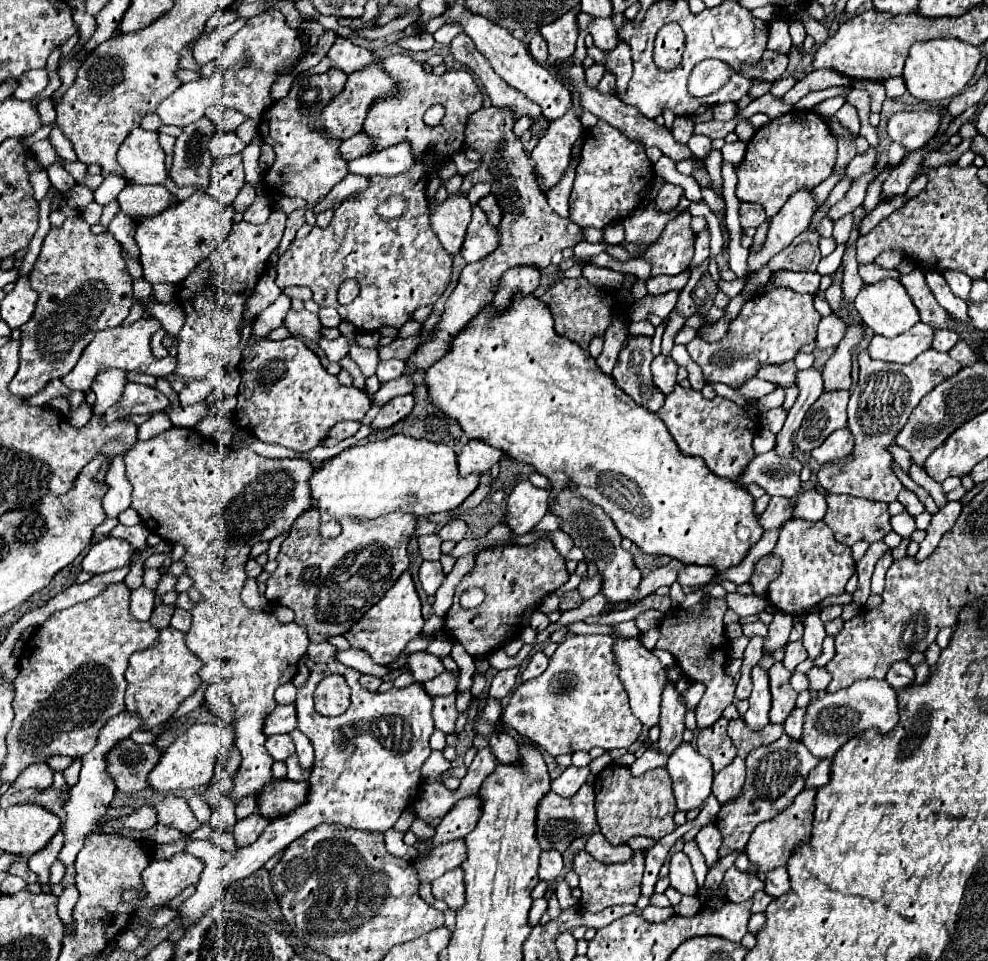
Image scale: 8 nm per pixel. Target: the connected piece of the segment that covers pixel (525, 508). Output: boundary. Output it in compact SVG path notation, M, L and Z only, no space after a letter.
M528 480L516 484L506 498L506 526L514 536L530 532L548 512L548 490L534 488Z

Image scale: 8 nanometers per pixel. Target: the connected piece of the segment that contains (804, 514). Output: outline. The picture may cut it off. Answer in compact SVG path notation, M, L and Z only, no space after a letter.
M818 490L802 492L794 502L794 518L818 522L824 518L824 512L826 512L826 500Z

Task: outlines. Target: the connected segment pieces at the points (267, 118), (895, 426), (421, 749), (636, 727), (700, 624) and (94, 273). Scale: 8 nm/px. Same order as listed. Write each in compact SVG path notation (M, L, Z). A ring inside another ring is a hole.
M330 68L326 74L294 80L290 94L284 100L274 102L260 118L258 134L276 152L276 160L266 172L264 182L274 182L276 192L280 194L304 198L308 208L318 204L346 176L346 160L338 156L340 140L326 140L326 136L318 136L318 132L310 132L310 120L318 116L318 108L322 108L326 100L342 92L346 78L346 72Z
M858 350L860 380L848 402L848 428L854 434L854 460L844 466L824 466L818 472L818 484L830 494L848 494L887 504L896 501L903 485L890 470L892 456L886 446L894 444L894 436L906 424L916 404L942 380L960 370L960 362L944 352L926 350L912 364L888 364L870 360L866 350Z
M320 662L310 668L306 684L298 686L294 702L298 730L302 730L314 746L314 766L310 770L310 778L306 780L308 796L298 808L270 820L254 844L238 848L232 854L220 850L210 840L188 842L186 852L200 858L204 862L204 870L196 884L196 892L180 906L186 930L216 904L226 886L230 886L234 880L254 874L266 860L282 852L290 842L314 826L340 824L346 828L386 832L414 802L422 784L420 768L432 752L428 744L434 732L432 698L418 682L410 684L408 688L392 688L386 694L368 692L360 686L360 676L362 674L358 670L350 670L340 662ZM324 674L346 676L346 682L352 690L352 704L338 718L326 718L314 710L314 690Z
M610 636L566 638L550 658L546 672L538 676L538 680L528 680L512 692L510 702L502 714L502 722L514 728L520 736L542 746L552 756L574 754L578 750L588 752L594 746L600 746L604 750L630 748L642 730L642 722L630 712L626 688L618 676L614 640L610 640Z
M708 598L708 602L698 602L692 608L688 608L686 614L664 616L662 622L658 624L660 638L658 638L656 648L668 650L676 658L676 662L682 668L686 678L690 678L694 682L702 682L706 686L706 692L694 710L698 728L712 726L722 716L724 708L728 708L734 700L736 680L734 680L734 676L730 676L726 672L726 666L724 666L730 660L730 656L726 652L728 638L724 634L724 622L722 622L722 616L726 610L728 610L728 606L726 606L724 598Z
M68 218L62 228L50 228L48 236L44 238L42 252L30 272L30 284L32 290L38 292L38 302L32 320L28 320L20 328L20 368L14 380L10 382L10 390L22 398L38 394L48 380L62 378L64 374L68 374L76 366L84 348L92 342L94 334L98 330L120 326L134 304L132 276L126 272L118 240L110 236L110 232L92 234L90 226L82 218Z

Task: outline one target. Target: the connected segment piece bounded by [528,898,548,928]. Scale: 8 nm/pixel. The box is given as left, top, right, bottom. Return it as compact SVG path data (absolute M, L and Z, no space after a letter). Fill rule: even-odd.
M538 898L538 900L534 900L534 902L532 902L532 908L530 908L530 916L528 916L528 924L530 924L532 928L534 928L534 926L540 922L540 916L544 914L546 906L548 906L548 902L546 902L544 898Z

